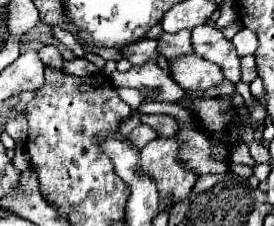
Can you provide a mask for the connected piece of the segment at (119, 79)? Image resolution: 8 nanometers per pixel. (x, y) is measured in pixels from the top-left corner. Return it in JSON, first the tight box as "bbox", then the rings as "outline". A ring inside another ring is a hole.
{"bbox":[111,60,187,102],"outline":[[[149,60],[139,66],[131,66],[129,72],[113,72],[111,80],[115,86],[125,86],[125,88],[145,88],[155,92],[153,98],[161,102],[181,102],[187,98],[185,90],[179,88],[179,84],[163,70],[157,66],[155,60]]]}

